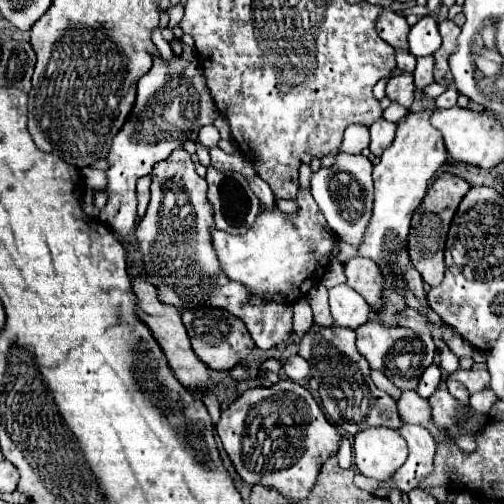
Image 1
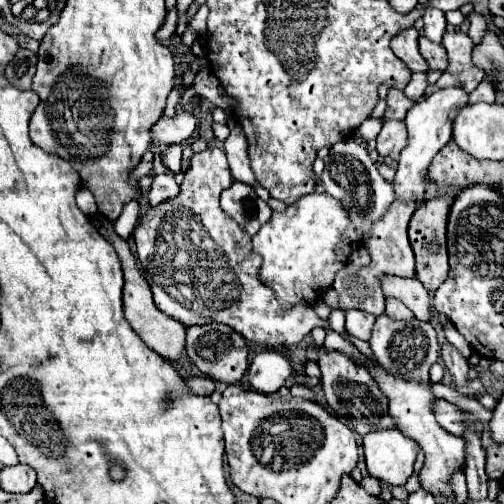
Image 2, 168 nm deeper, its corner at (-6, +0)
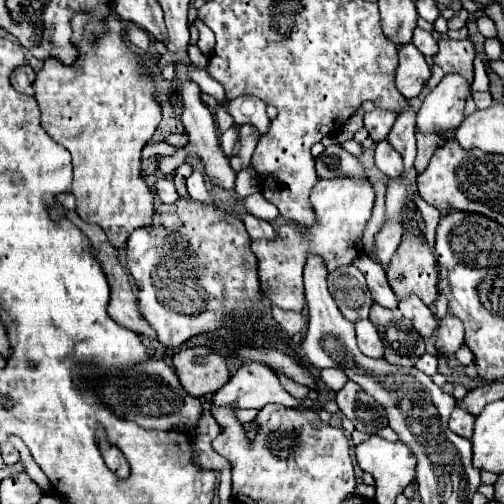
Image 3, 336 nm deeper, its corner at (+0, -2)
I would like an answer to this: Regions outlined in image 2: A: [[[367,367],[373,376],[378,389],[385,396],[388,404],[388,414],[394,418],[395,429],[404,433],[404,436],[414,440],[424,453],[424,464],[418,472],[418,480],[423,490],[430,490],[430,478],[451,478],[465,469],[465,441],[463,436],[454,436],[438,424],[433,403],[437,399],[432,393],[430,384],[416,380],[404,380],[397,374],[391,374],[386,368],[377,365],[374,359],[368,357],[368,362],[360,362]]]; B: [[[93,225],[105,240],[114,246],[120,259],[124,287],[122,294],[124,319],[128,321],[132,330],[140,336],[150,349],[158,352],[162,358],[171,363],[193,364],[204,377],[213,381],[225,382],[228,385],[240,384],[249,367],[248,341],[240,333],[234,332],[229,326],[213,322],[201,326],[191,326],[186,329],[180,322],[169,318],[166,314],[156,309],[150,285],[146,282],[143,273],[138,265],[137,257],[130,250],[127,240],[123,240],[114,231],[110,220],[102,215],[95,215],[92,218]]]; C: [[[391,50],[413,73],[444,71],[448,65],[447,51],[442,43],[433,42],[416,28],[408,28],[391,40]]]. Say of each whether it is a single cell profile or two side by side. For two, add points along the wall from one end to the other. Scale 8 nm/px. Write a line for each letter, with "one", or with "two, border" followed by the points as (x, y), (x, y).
A: one
B: two, border (187, 329), (184, 340), (184, 354), (187, 361)
C: two, border (420, 34), (418, 36), (418, 51), (429, 69)

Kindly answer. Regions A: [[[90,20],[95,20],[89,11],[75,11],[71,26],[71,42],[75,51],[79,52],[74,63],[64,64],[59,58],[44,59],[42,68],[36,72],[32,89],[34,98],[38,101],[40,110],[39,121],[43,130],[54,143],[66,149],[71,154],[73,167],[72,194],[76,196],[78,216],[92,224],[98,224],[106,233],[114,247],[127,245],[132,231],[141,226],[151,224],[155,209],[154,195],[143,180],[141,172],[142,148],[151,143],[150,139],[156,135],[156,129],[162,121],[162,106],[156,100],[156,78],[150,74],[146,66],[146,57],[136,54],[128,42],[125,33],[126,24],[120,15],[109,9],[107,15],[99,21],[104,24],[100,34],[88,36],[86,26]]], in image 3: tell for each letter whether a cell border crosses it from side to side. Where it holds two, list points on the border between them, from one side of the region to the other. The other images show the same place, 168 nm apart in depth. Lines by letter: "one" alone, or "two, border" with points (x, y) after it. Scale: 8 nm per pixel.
A: one

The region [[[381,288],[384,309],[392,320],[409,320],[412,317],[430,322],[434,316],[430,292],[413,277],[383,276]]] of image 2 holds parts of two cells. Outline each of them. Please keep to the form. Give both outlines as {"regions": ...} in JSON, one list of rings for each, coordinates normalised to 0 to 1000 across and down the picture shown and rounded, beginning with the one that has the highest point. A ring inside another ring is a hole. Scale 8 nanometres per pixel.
{"regions":[[[[760,548],[756,571],[762,589],[778,587],[796,595],[839,639],[853,639],[861,627],[853,579],[829,554],[819,550]]],[[[778,587],[762,589],[762,613],[766,625],[778,635],[812,635],[821,629],[819,619],[796,595]]]]}

